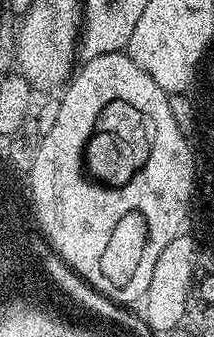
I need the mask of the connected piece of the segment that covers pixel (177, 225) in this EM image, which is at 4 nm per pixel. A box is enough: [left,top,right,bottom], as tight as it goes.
[32,51,195,305]

